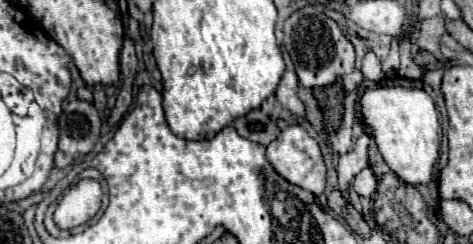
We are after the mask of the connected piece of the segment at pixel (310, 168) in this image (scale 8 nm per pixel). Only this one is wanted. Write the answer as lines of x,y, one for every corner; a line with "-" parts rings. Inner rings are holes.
288,125
268,147
266,147
266,157
276,169
278,175
282,175
286,181
292,185
298,185
312,195
322,195
326,189
326,165
322,159
322,151
316,139
310,137
310,133
304,129
304,125

